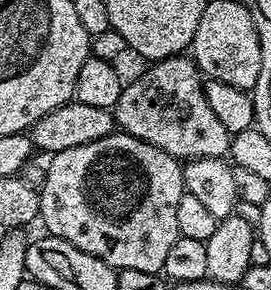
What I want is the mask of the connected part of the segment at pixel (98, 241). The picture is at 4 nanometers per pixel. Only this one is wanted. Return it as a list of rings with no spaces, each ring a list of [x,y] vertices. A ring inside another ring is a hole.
[[[116,132],[77,148],[65,148],[65,152],[50,155],[48,162],[51,163],[39,190],[39,218],[47,225],[50,237],[65,240],[81,248],[81,252],[105,260],[116,271],[136,269],[153,274],[162,271],[165,255],[180,237],[177,204],[185,191],[179,159],[137,136]]]

